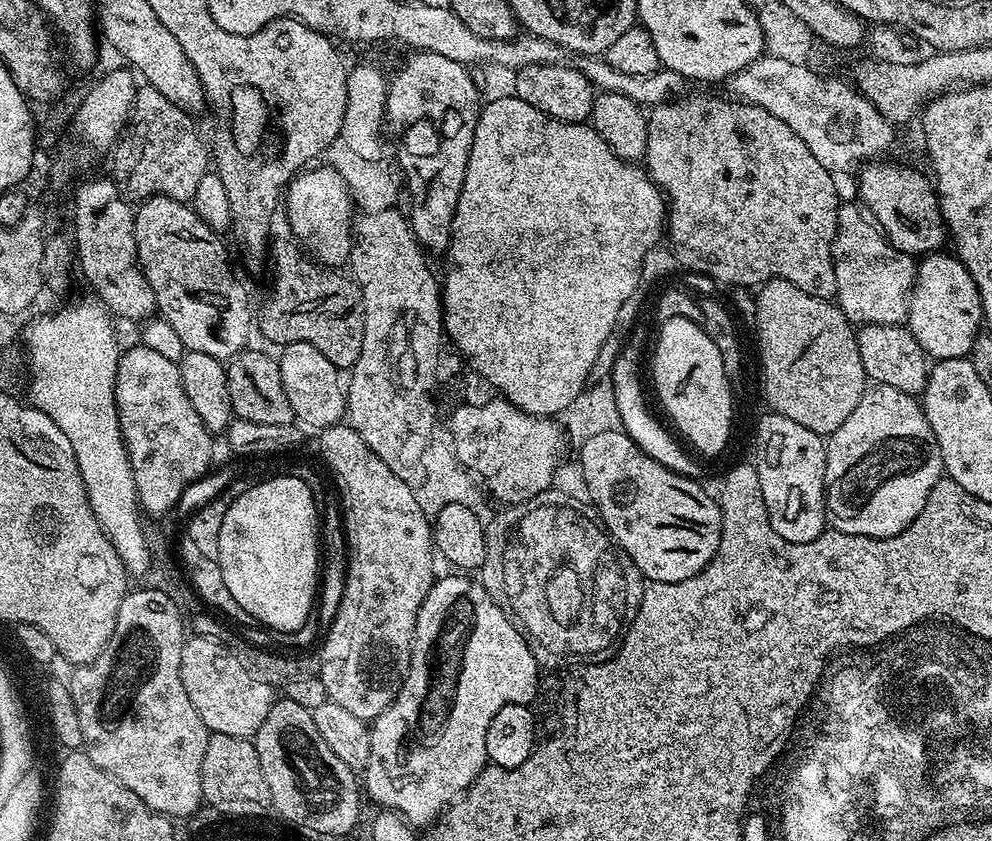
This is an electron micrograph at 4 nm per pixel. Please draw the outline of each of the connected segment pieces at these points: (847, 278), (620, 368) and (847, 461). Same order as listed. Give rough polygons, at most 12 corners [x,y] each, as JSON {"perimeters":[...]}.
{"perimeters":[[[841,203],[835,303],[856,326],[903,325],[917,261]],[[647,326],[631,328],[610,370],[621,429],[660,465],[697,479],[699,464],[646,406],[638,361]],[[869,387],[826,440],[826,520],[898,534],[945,475],[921,401]]]}

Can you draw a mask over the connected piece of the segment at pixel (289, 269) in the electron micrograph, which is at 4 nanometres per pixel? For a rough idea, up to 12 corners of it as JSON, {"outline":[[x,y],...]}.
{"outline":[[273,251],[258,332],[351,370],[364,303],[351,275]]}

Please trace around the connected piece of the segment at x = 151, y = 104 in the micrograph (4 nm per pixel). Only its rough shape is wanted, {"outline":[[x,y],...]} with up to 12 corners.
{"outline":[[136,89],[114,179],[191,201],[210,152],[166,94]]}

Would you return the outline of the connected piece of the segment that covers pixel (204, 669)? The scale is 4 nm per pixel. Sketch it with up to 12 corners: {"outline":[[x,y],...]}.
{"outline":[[185,639],[182,686],[209,733],[255,737],[274,703],[225,644]]}

